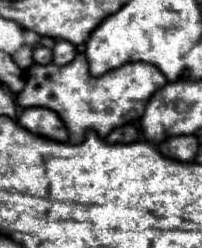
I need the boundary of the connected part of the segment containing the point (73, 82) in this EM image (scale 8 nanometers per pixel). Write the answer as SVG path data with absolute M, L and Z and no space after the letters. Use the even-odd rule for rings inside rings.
M76 54L76 58L66 66L32 64L26 70L26 86L16 96L16 102L22 108L42 106L54 110L62 122L66 122L66 128L70 130L70 142L80 144L90 130L100 138L106 138L114 128L138 122L150 96L166 84L168 80L164 74L156 66L144 62L130 62L106 72L100 78L94 78L88 72L84 54Z

